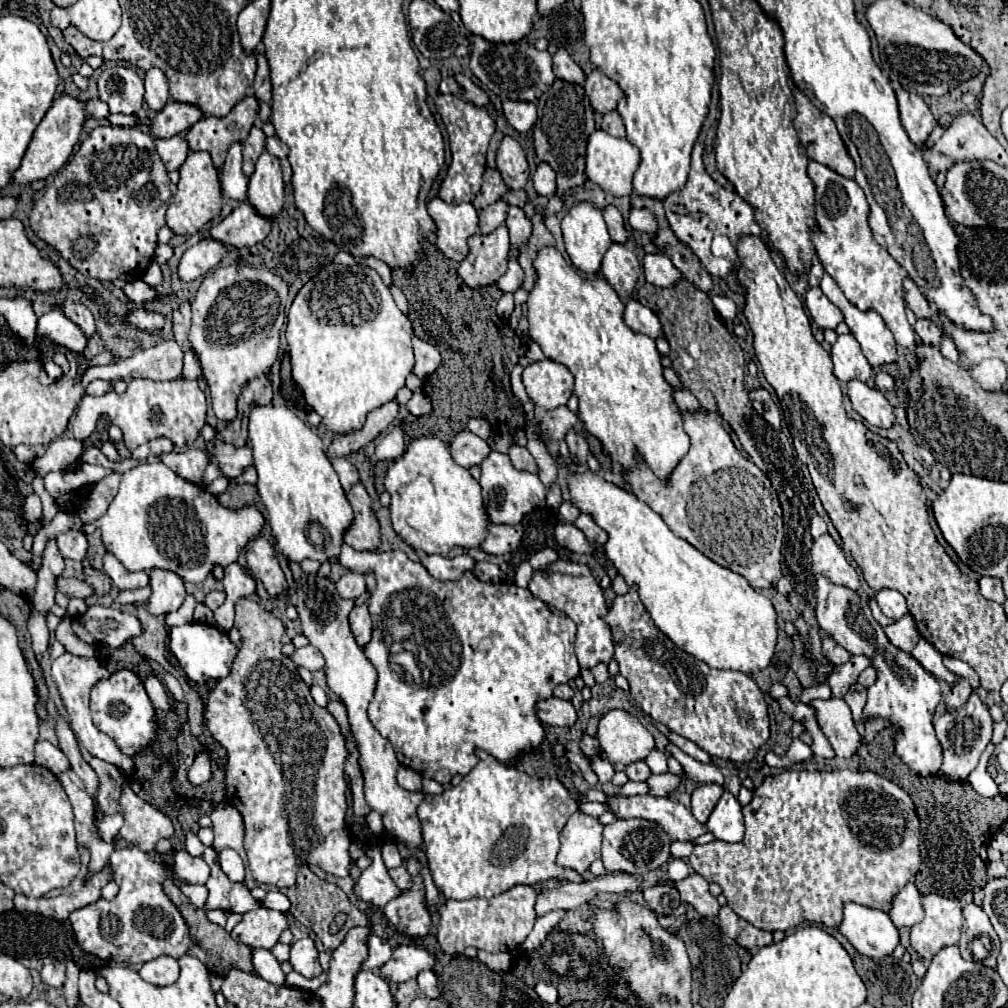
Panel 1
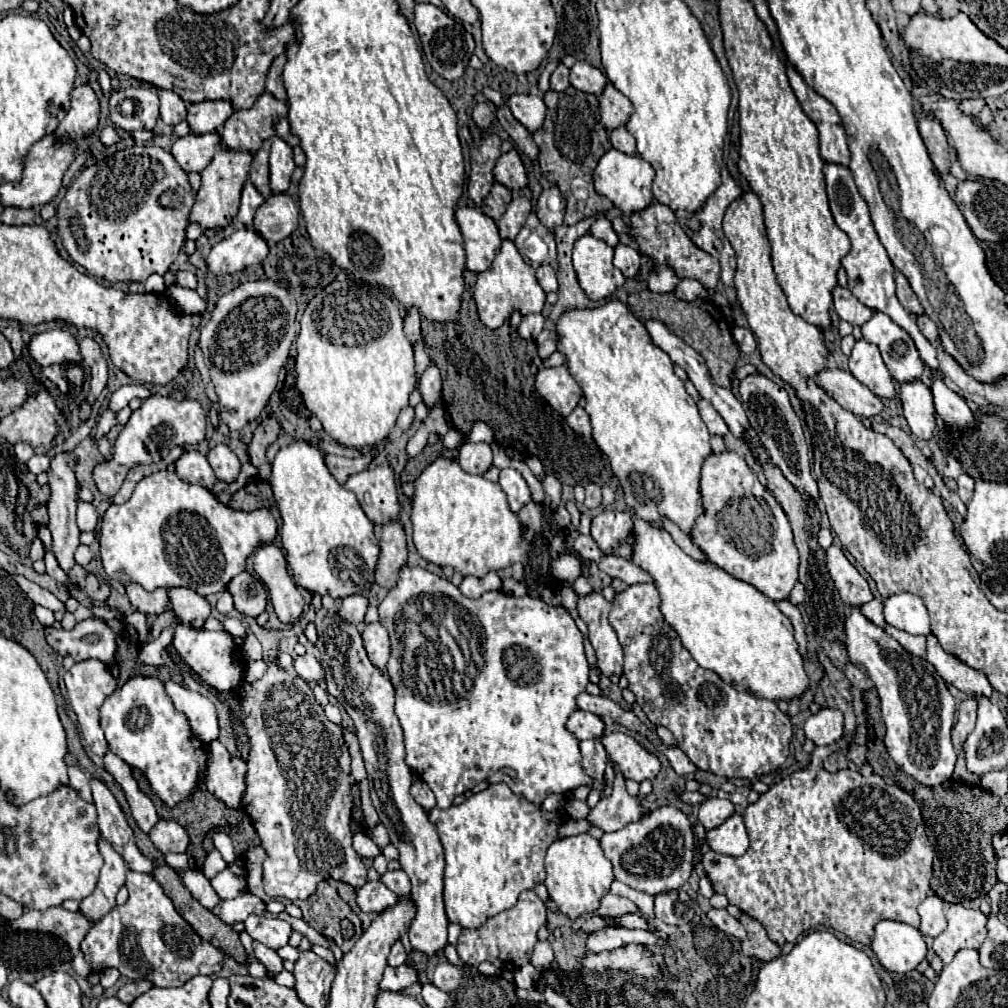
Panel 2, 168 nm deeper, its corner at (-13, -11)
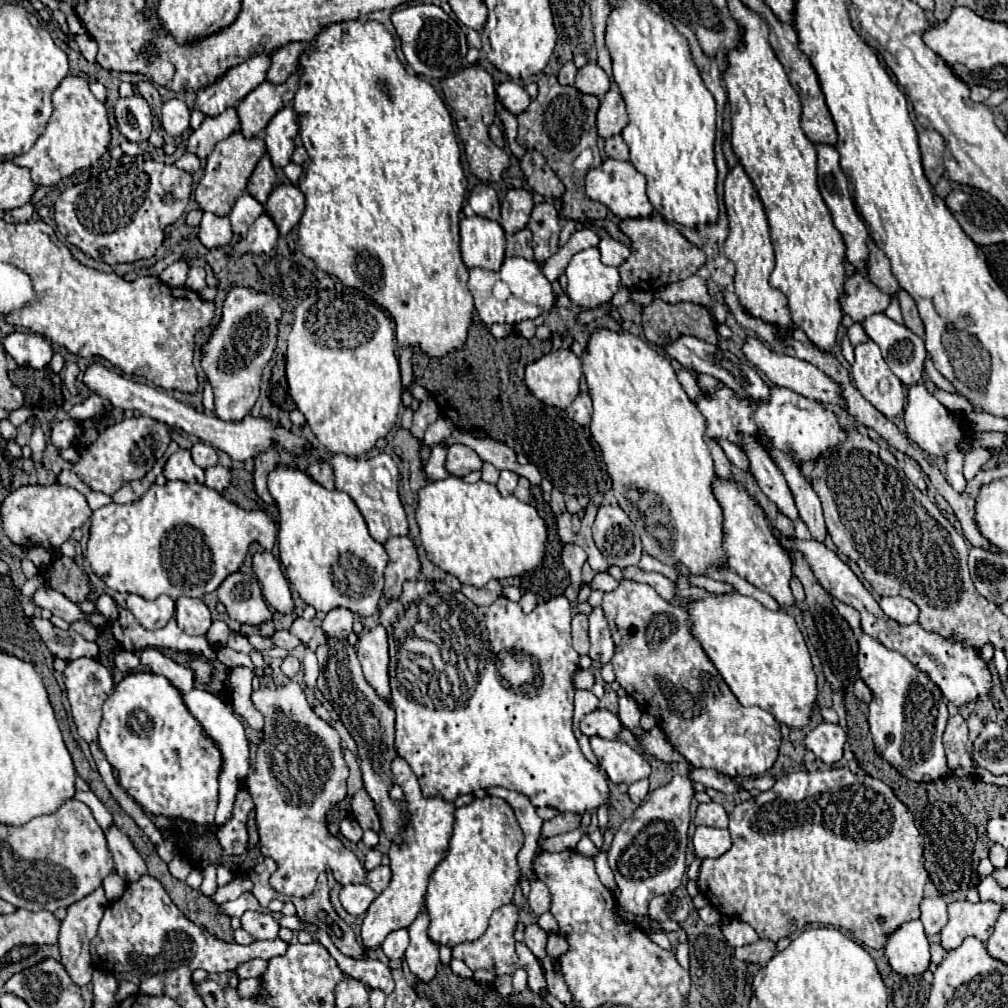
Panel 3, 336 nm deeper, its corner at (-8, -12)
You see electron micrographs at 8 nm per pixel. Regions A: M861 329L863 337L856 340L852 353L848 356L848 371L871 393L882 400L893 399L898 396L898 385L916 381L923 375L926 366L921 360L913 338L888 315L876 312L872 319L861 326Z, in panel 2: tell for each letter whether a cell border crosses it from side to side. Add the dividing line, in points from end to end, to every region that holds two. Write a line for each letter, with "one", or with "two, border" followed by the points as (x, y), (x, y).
A: two, border (862, 338), (872, 342), (877, 347), (890, 376), (897, 385)

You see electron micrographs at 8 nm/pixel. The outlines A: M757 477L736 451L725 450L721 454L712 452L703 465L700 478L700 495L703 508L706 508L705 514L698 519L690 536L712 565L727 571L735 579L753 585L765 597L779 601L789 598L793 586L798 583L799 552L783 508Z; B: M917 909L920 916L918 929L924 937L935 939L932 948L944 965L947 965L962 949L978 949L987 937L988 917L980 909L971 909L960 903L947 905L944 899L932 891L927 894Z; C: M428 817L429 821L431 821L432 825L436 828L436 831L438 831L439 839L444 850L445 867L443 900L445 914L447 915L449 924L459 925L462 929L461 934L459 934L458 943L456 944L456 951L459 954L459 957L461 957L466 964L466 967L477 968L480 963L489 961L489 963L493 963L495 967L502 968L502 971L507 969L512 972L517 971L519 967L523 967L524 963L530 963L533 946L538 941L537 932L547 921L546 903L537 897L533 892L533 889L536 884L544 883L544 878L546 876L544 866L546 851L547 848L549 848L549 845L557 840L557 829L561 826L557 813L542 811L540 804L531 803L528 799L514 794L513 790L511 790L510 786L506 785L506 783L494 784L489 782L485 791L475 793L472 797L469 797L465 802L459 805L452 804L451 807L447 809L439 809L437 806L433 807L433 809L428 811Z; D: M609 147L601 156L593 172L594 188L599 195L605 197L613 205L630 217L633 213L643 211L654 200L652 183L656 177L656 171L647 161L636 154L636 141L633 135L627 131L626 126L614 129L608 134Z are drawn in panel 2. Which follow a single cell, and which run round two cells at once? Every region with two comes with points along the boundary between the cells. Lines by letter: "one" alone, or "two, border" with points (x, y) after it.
A: one
B: two, border (947, 905), (944, 912), (947, 923), (946, 927), (934, 938)
C: two, border (532, 890), (523, 890), (510, 908), (501, 910), (491, 916), (477, 928), (462, 929)
D: two, border (609, 147), (611, 146), (626, 154), (635, 154)

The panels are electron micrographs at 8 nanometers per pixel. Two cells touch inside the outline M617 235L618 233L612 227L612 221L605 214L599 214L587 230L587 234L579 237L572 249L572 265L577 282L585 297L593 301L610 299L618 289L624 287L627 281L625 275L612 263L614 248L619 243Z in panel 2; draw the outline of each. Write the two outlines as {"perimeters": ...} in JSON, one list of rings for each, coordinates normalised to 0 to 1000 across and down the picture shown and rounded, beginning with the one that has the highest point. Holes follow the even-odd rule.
{"perimeters":[[[[594,212],[591,218],[586,222],[586,225],[582,228],[583,233],[588,233],[592,237],[596,237],[606,246],[610,246],[614,241],[613,231],[609,229],[607,225],[607,219],[600,214],[600,212]]],[[[577,233],[567,247],[568,266],[580,295],[602,298],[619,285],[622,276],[607,261],[609,246],[588,235]]]]}

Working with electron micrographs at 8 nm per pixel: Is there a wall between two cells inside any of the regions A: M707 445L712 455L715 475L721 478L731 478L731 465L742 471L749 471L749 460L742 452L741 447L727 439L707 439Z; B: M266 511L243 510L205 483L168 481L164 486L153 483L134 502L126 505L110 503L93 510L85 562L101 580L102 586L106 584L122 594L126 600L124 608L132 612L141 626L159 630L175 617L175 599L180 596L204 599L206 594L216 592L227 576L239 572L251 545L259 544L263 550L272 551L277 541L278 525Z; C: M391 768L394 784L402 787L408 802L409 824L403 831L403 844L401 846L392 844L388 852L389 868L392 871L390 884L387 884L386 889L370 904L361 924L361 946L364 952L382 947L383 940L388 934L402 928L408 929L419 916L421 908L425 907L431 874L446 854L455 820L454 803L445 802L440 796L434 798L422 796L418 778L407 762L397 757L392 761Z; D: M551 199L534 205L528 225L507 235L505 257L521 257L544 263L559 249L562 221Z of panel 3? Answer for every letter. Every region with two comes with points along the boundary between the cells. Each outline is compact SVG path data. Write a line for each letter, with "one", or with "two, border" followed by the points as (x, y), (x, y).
A: two, border (716, 439), (715, 441), (731, 464)
B: two, border (123, 596), (133, 592), (147, 599), (154, 599), (158, 595), (165, 593), (174, 599)
C: one
D: two, border (527, 226), (532, 235), (533, 259)

